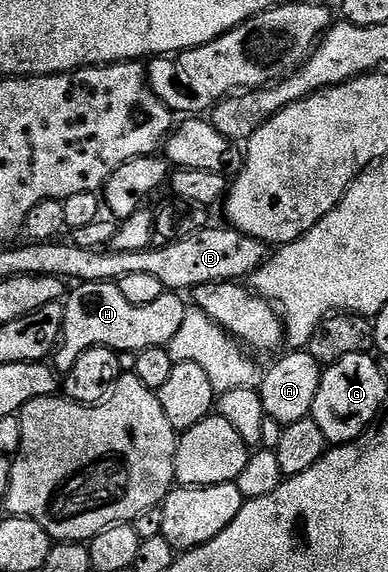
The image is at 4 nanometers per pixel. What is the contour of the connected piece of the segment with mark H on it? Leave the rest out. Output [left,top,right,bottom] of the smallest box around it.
[53,282,188,373]

